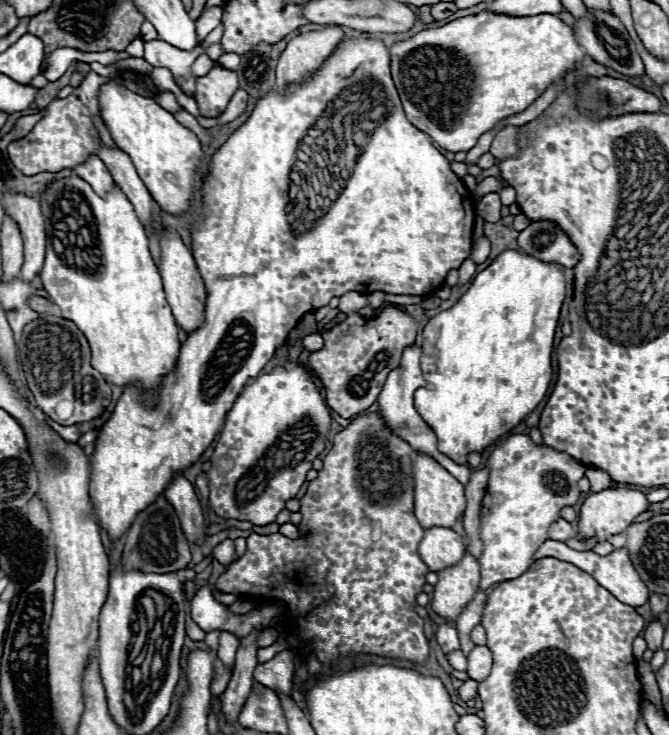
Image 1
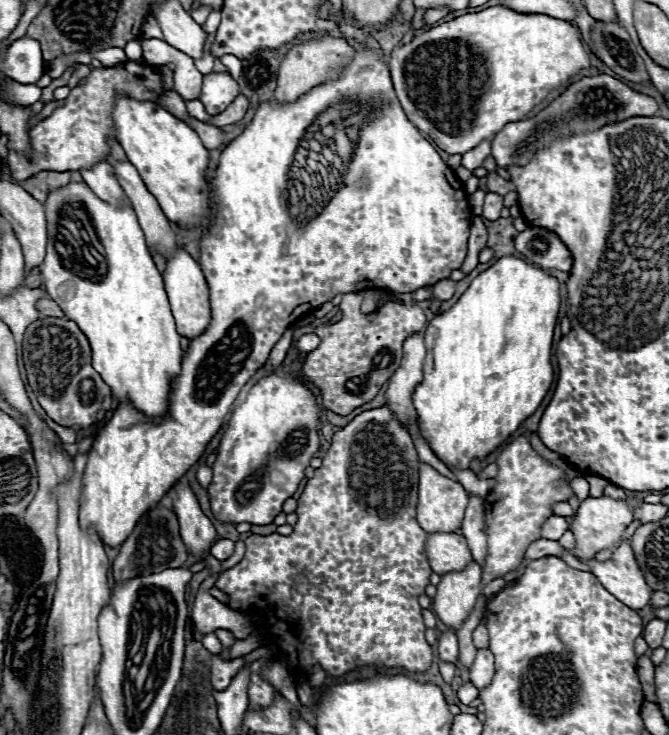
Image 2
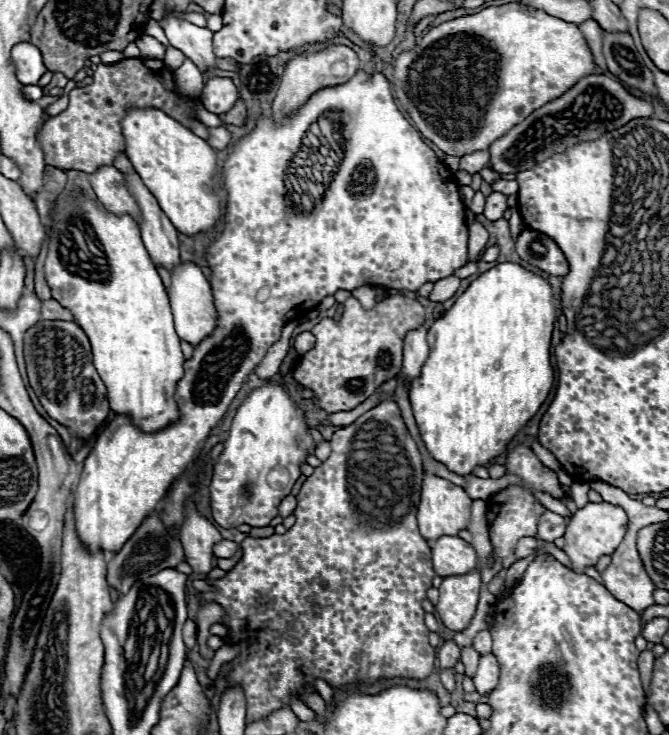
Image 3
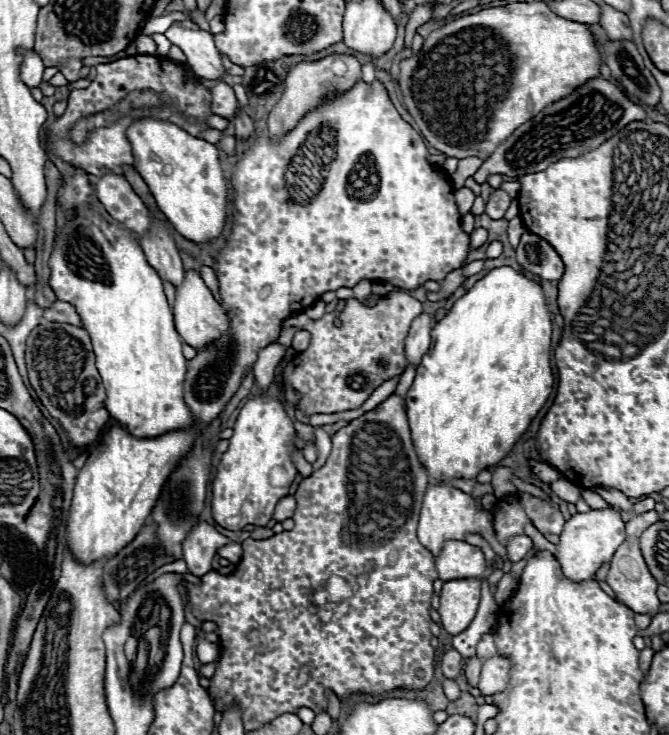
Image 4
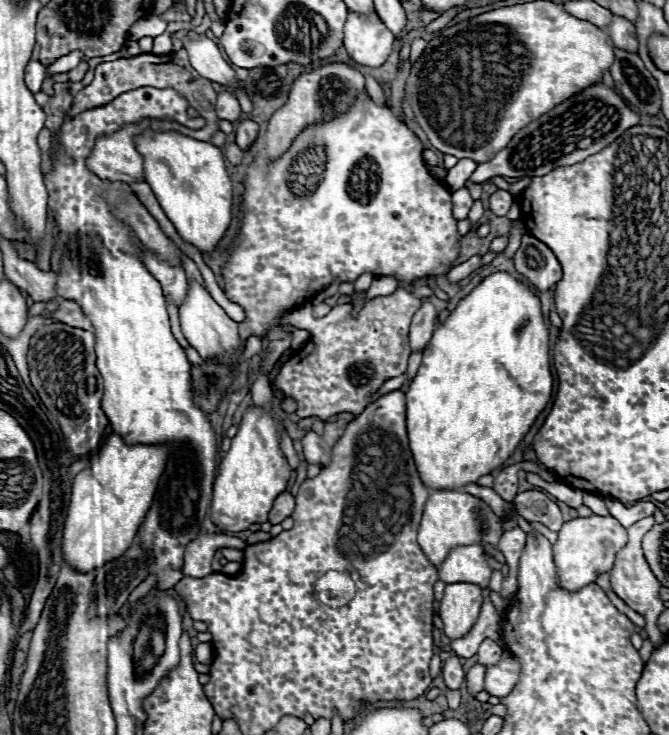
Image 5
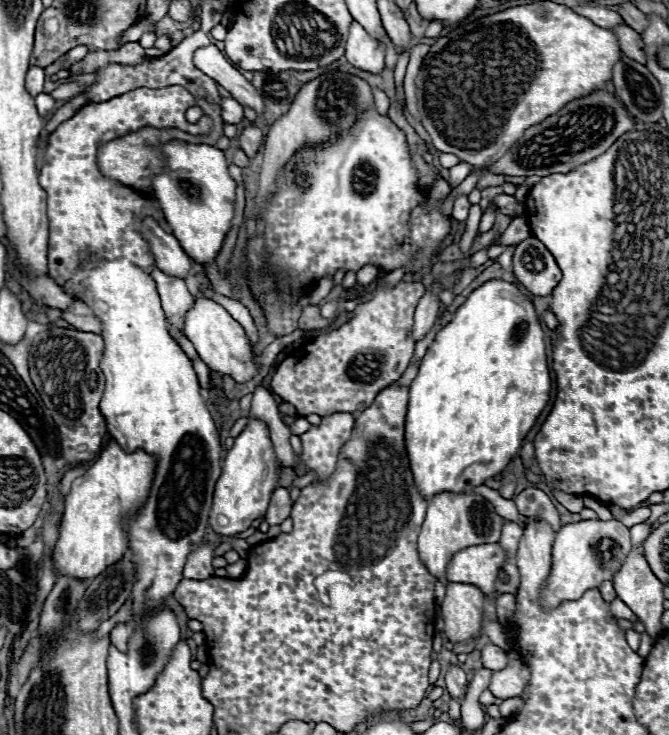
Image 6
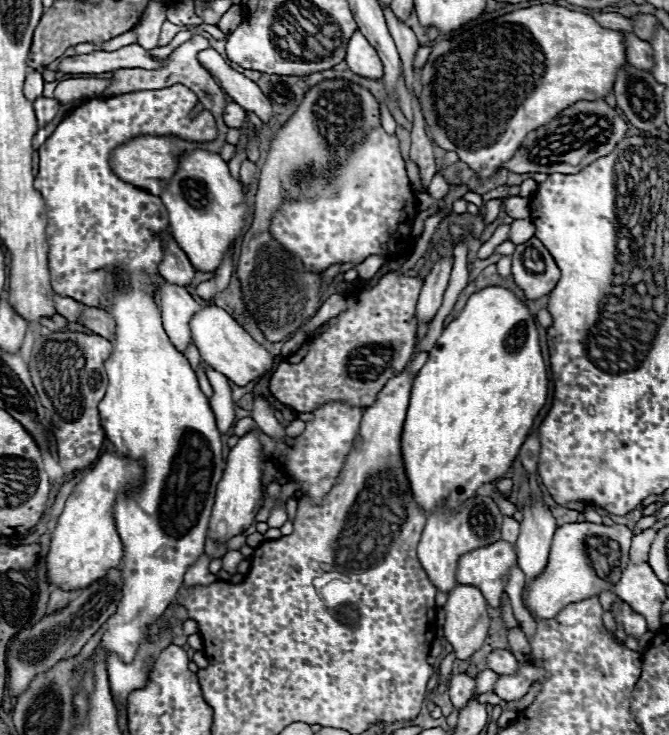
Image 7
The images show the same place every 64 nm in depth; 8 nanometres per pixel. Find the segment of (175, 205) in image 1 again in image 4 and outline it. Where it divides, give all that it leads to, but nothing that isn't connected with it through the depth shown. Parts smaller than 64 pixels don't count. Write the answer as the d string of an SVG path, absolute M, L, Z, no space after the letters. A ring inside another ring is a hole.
M154 116L134 120L128 126L126 136L132 144L132 156L136 156L136 170L176 232L192 242L210 242L220 236L226 222L228 188L220 168L218 148L188 134L176 124Z

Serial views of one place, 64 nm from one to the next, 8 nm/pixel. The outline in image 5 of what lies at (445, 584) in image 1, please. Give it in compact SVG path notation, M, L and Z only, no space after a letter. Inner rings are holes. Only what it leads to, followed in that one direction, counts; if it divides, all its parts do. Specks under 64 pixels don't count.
M470 582L446 584L444 598L440 600L440 618L448 638L460 638L470 632L482 606L482 588Z

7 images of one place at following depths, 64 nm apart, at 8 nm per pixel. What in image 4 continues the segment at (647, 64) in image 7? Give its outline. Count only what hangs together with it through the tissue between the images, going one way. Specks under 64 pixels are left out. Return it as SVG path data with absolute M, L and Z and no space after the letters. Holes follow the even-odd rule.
M602 4L602 14L600 14L600 26L606 30L610 40L622 40L628 38L632 40L632 30L630 30L630 22L628 16L624 12L614 10L608 4Z

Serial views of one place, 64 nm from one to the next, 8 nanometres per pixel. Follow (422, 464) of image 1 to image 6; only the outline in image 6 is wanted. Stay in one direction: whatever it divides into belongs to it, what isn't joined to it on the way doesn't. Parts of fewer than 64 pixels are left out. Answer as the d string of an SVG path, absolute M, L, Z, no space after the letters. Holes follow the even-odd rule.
M440 492L436 496L432 496L428 500L428 510L426 510L426 518L424 518L424 524L422 524L422 530L420 530L420 536L418 536L418 552L420 552L420 558L422 562L426 564L426 568L444 584L446 578L444 578L444 572L446 572L446 566L450 562L450 558L462 550L462 548L468 548L468 546L476 546L476 544L494 544L500 540L500 528L504 524L504 518L498 516L494 512L494 506L478 496L478 494L452 494L452 492Z

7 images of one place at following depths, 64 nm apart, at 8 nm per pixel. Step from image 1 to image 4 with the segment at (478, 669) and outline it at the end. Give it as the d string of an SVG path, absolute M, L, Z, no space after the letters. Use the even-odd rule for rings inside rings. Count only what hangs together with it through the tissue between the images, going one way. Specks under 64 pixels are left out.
M492 656L492 658L484 660L480 680L478 680L478 690L484 696L502 692L508 684L508 668L510 668L508 660L504 660L500 656Z

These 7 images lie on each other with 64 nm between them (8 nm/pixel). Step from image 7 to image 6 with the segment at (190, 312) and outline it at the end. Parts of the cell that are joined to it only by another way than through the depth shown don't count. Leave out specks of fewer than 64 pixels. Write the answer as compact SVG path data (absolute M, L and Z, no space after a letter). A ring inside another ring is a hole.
M152 266L150 276L156 280L158 286L158 294L162 300L162 308L166 312L166 320L168 324L174 324L182 330L184 324L184 314L190 310L194 296L188 292L184 278L178 276L168 276L164 272L160 272L160 268Z

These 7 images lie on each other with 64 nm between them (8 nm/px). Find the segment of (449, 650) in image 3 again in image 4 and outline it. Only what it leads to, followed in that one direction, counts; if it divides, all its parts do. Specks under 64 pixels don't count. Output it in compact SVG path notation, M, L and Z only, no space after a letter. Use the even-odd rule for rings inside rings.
M446 648L444 650L444 654L440 658L440 668L442 668L446 678L452 678L452 680L458 678L458 674L460 674L460 660L462 660L462 656L458 654L458 650L454 650L454 648Z

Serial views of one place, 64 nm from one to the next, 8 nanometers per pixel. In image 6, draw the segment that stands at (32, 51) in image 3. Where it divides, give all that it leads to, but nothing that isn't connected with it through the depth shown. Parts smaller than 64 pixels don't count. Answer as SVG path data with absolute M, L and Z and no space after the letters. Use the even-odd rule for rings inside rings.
M30 66L28 74L26 74L26 90L36 96L42 92L42 84L44 84L44 68L40 66Z

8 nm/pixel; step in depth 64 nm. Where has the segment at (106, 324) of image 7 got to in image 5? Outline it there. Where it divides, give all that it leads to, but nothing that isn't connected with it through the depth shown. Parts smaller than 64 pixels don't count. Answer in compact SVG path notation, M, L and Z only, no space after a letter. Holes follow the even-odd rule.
M62 300L58 304L58 310L54 310L48 318L52 320L58 320L58 322L64 322L68 326L74 326L74 328L84 328L84 330L90 330L90 320L82 314L80 306L72 300Z

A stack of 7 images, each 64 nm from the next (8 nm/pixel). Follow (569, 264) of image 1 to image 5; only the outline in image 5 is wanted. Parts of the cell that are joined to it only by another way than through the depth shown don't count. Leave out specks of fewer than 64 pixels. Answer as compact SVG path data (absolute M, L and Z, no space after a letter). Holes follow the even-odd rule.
M530 234L522 236L522 244L514 254L514 264L516 270L524 274L528 282L540 292L552 288L562 278L562 266L554 252Z

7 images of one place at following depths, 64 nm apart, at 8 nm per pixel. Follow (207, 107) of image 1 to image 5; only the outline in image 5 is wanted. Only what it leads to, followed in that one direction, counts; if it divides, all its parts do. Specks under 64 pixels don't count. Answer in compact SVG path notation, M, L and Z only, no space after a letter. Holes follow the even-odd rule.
M228 90L218 92L216 114L218 114L218 118L222 118L222 120L230 120L230 122L234 122L234 120L240 118L242 110L240 110L240 104L238 104L238 100L236 100L236 96L234 96L232 92L228 92Z

